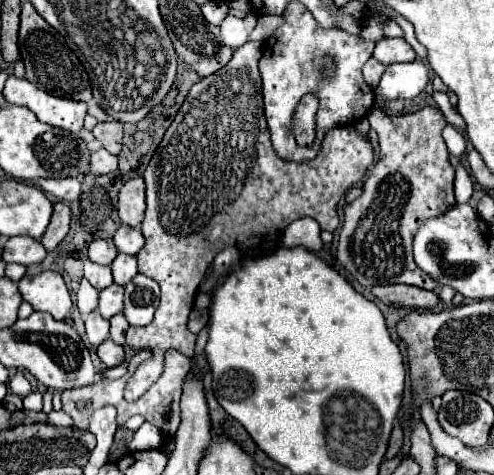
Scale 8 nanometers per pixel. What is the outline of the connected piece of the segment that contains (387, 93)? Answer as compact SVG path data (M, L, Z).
M420 60L414 62L404 62L404 64L392 64L386 68L376 92L378 102L388 102L396 98L416 98L426 84L430 82L428 78L428 66L422 64Z

